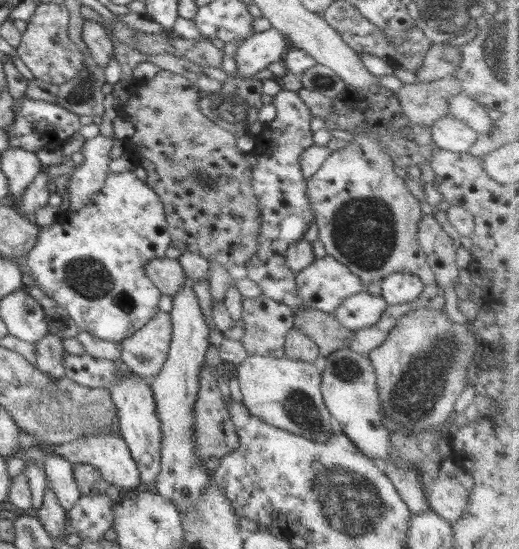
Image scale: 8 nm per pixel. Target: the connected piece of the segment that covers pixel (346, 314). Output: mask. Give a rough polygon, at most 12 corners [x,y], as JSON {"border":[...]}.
{"border":[[364,289],[333,315],[355,331],[376,324],[387,305]]}

